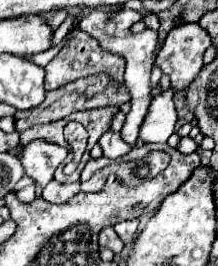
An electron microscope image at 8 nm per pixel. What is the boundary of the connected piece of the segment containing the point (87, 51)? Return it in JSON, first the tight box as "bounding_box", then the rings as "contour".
{"bounding_box":[44,27,124,90],"contour":[[[78,27],[68,32],[65,38],[65,45],[58,56],[44,68],[46,70],[46,78],[44,78],[44,88],[46,90],[56,90],[60,86],[66,86],[68,82],[74,82],[76,78],[82,76],[92,76],[92,74],[100,74],[100,72],[108,72],[114,78],[120,78],[124,74],[124,58],[114,56],[114,54],[106,54],[102,52],[102,48],[98,46],[98,42],[94,38],[88,36],[87,33],[81,31]]]}

